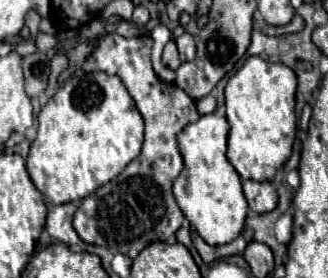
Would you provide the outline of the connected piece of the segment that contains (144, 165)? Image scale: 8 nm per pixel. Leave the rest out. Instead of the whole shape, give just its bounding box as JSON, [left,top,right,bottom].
[73,34,199,258]

